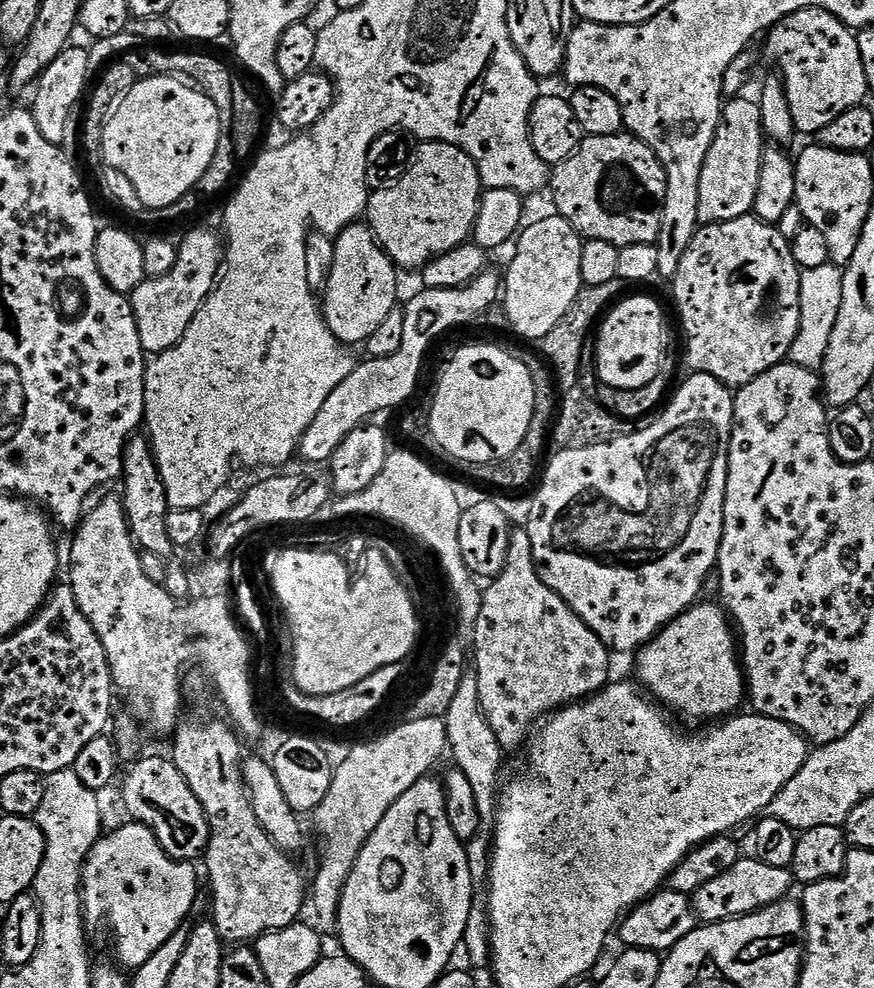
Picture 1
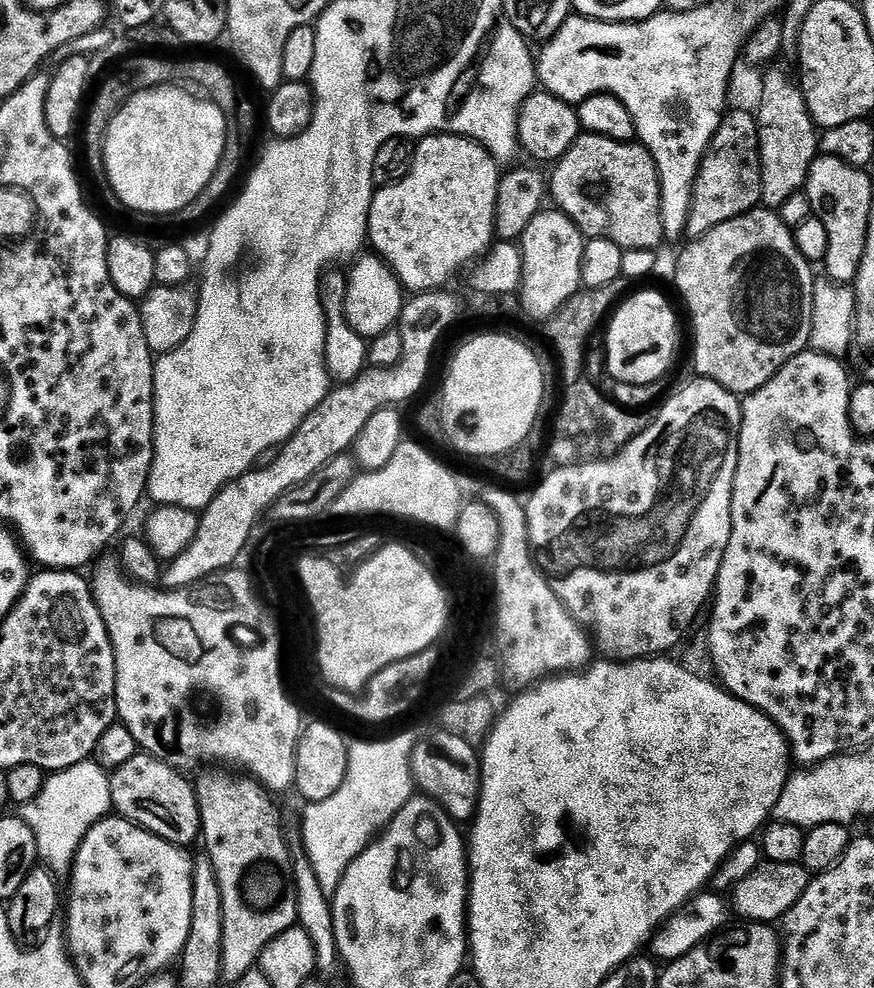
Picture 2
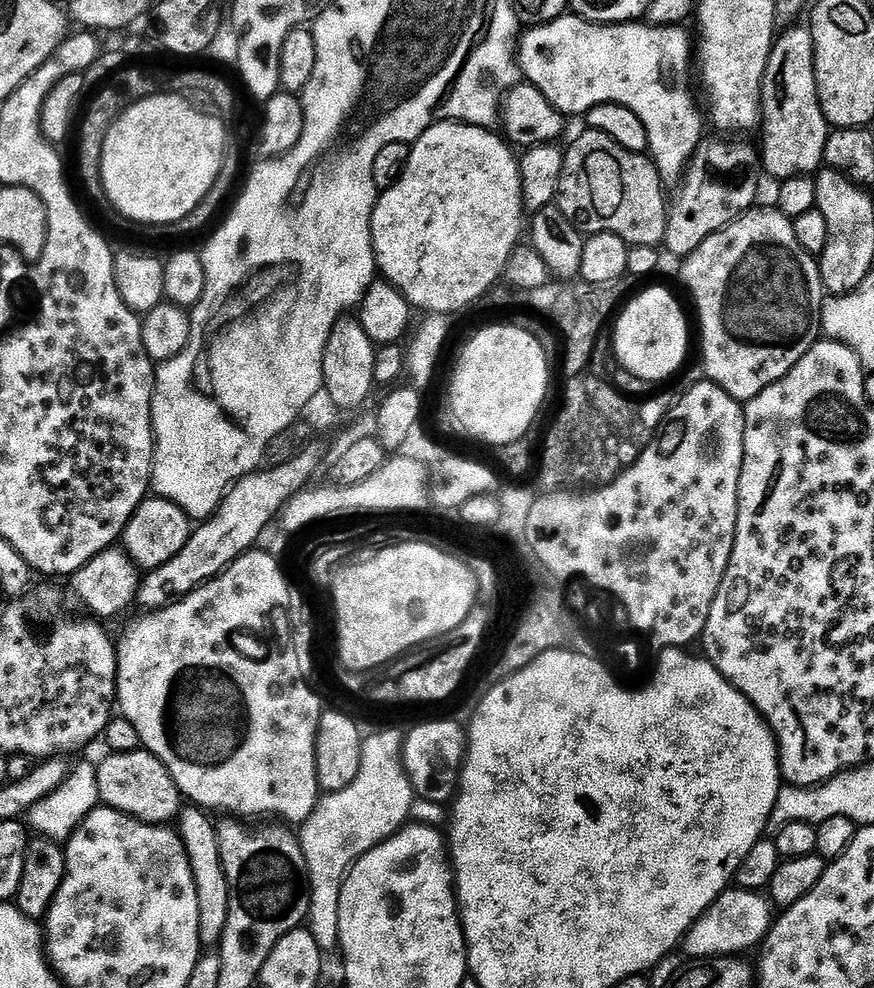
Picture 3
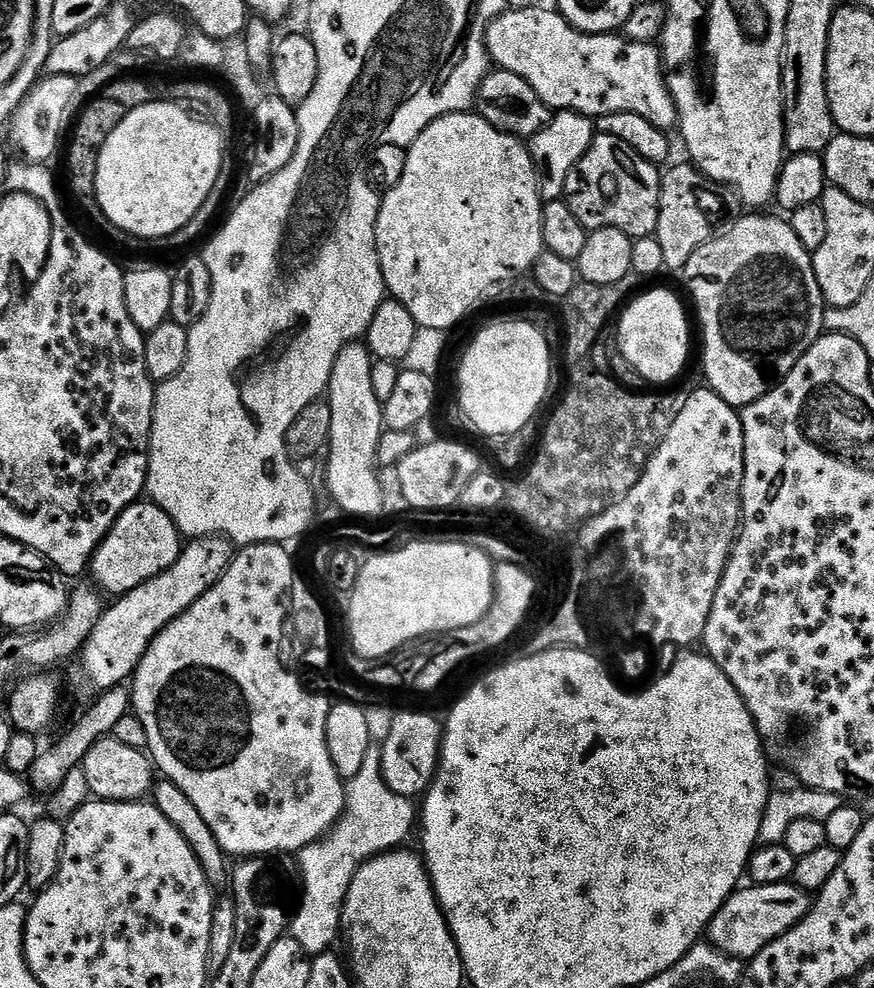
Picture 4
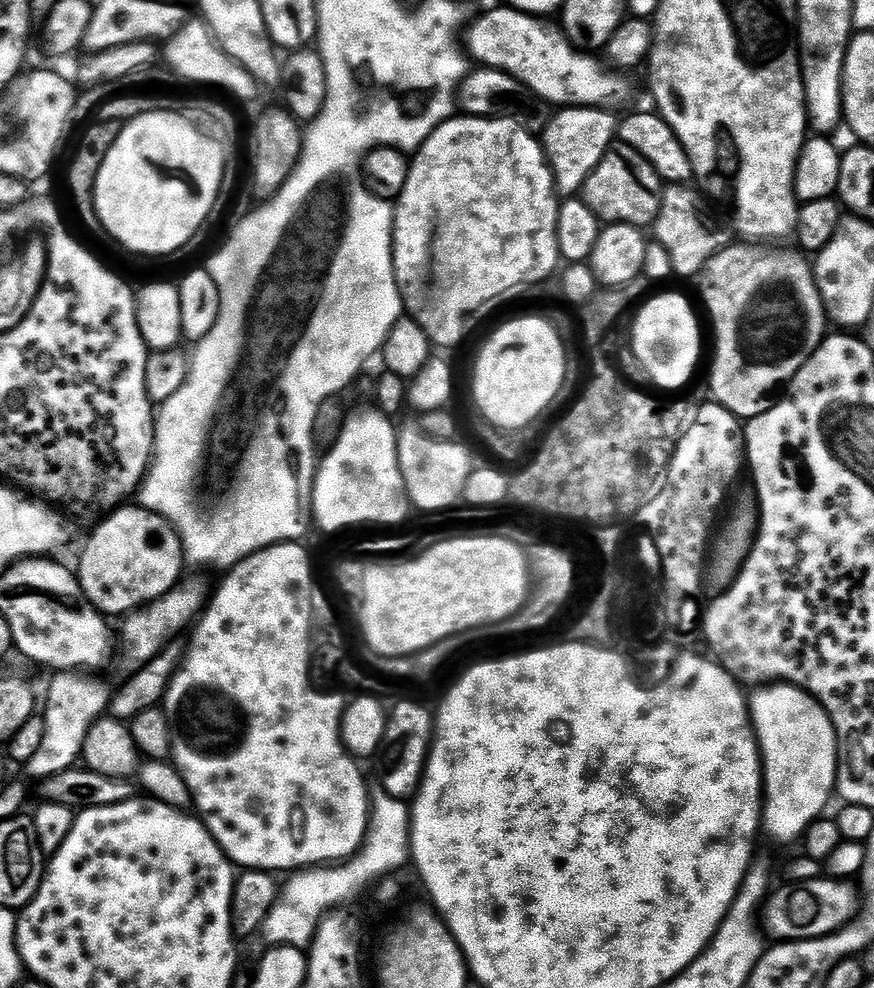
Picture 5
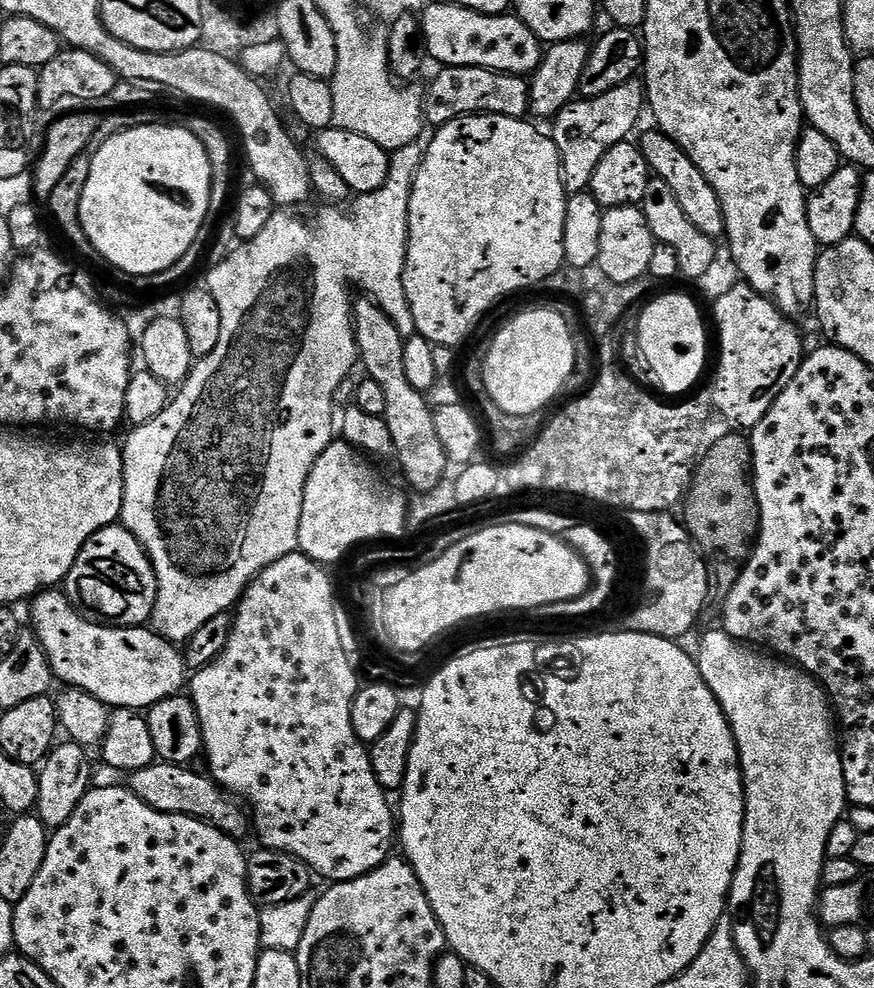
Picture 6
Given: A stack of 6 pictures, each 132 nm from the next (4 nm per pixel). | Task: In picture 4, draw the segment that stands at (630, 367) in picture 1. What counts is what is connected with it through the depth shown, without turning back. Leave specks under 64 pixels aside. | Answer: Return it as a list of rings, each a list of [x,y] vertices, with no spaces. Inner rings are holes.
[[[664,288],[643,292],[619,313],[620,352],[642,379],[652,384],[668,384],[688,364],[688,316],[674,293]]]

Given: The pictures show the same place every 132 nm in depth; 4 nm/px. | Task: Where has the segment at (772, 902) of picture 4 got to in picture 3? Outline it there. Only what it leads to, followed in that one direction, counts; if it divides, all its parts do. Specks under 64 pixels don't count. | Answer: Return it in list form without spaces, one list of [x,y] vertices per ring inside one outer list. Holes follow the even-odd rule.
[[[739,886],[729,887],[712,905],[694,922],[688,935],[684,937],[683,951],[696,956],[697,961],[709,958],[736,958],[740,952],[748,952],[752,947],[763,945],[764,938],[774,923],[773,905],[767,895],[751,892]]]

